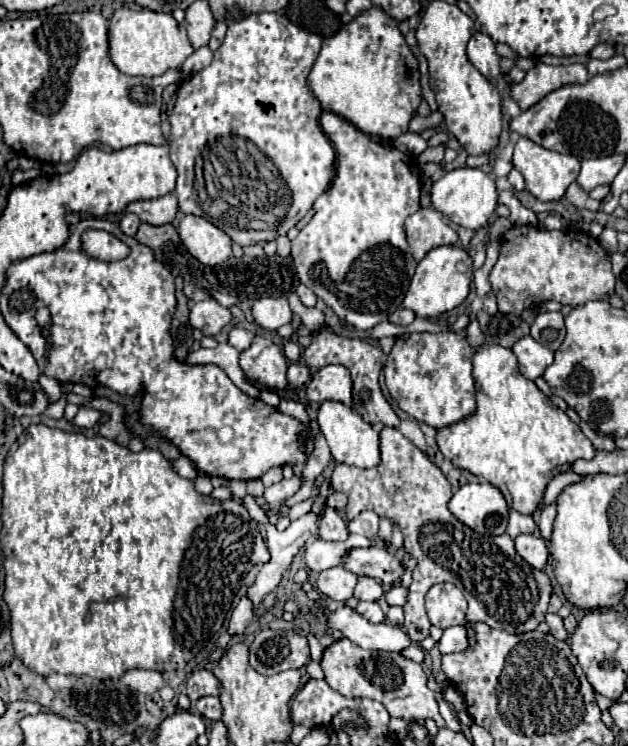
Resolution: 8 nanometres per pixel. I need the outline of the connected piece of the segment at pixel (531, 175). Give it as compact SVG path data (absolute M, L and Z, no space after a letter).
M520 138L516 142L512 164L522 172L524 182L526 182L526 190L532 192L542 202L558 202L564 196L566 188L576 180L576 176L580 172L580 162L574 156L546 150L528 138Z

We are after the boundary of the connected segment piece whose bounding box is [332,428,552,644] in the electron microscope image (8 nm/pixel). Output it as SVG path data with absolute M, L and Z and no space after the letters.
M382 428L380 430L380 464L372 470L362 470L348 464L338 464L332 472L332 486L338 492L344 492L348 496L346 504L346 520L354 520L362 510L374 510L378 516L388 518L392 524L400 526L404 534L404 550L416 558L416 568L412 570L412 584L408 588L408 600L404 604L404 630L410 636L412 642L422 642L428 636L430 620L426 616L424 608L424 596L430 590L430 586L440 582L452 582L458 586L470 608L470 620L472 622L486 622L492 628L506 630L510 634L522 634L532 632L536 626L544 620L548 600L552 594L550 578L542 572L532 568L516 550L514 540L508 534L500 536L482 536L468 526L464 526L452 512L448 510L448 502L452 498L452 486L442 474L442 470L428 460L428 456L416 448L400 430L396 428Z

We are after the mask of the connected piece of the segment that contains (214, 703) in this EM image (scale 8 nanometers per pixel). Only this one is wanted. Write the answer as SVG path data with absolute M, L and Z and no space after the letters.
M202 696L196 702L196 710L208 720L220 720L222 718L222 704L220 704L218 696Z

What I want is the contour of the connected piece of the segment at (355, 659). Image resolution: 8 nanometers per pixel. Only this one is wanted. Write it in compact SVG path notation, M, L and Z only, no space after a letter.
M342 638L328 646L322 654L324 680L346 698L372 698L384 704L390 716L402 718L408 724L432 718L440 728L446 726L444 718L438 712L436 692L428 688L428 678L420 664L402 658L396 652L370 652L358 648L354 642Z

